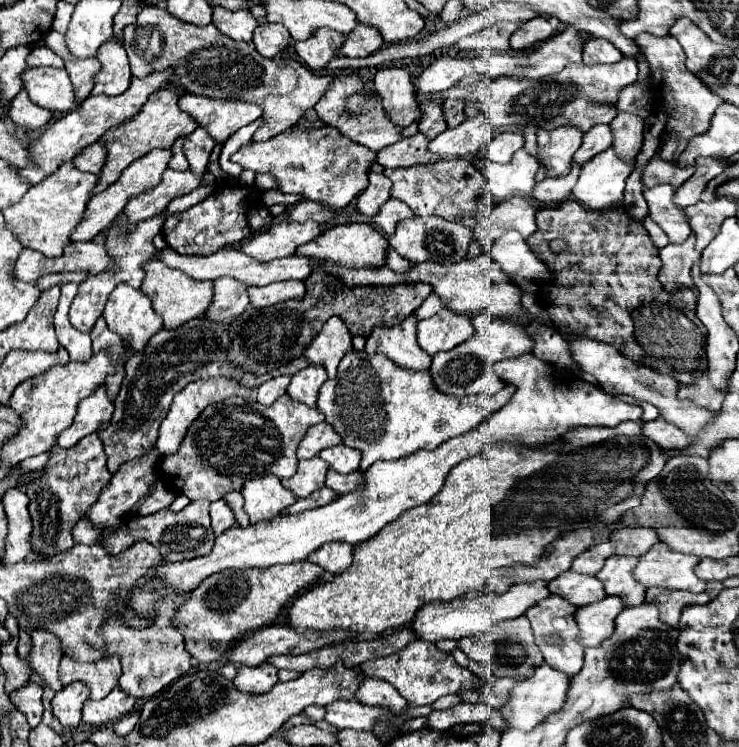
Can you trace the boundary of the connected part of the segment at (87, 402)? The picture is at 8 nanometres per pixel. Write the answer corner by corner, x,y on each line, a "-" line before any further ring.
98,387
90,397
82,399
78,405
78,415
74,423
56,437
56,445
70,449
74,447
82,437
90,433
98,433
98,429
106,429
110,425
114,405
106,397
106,387

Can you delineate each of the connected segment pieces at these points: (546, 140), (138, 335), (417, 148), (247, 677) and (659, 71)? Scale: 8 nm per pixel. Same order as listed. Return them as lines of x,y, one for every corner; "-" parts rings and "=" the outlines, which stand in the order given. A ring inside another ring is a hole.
558,127
554,131
538,131
538,159
546,167
548,177
566,175
572,167
572,157
582,143
582,133
576,127
=
124,283
110,293
104,319
108,329
122,337
130,353
142,351
150,337
164,327
162,319
154,313
150,299
140,293
140,289
136,291
=
416,133
378,151
376,163
380,163
382,167
412,167
412,165
426,165
430,161
440,161
440,157
432,155
426,147
428,137
424,133
=
270,663
260,667
240,667
234,679
236,689
242,693
266,693
278,683
278,669
=
642,33
636,37
636,41
638,41
642,54
650,63
651,87
660,101
658,102
659,107
668,113
664,131
674,133
678,139
678,149
674,153
678,157
678,153
688,145
692,137
709,129
711,119
714,117
714,109
722,103
722,99
714,95
708,86
698,81
698,77
694,77
694,73
686,69
684,51
672,35
656,37
650,33
-
690,103
694,105
694,109
690,109

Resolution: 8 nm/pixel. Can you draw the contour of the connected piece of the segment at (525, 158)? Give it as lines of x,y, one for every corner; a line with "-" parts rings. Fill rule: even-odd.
520,149
518,153
514,153
508,165
486,165
484,167
486,189
498,201
504,201
514,195
528,197
536,185
534,177
538,173
538,167
540,163
530,153

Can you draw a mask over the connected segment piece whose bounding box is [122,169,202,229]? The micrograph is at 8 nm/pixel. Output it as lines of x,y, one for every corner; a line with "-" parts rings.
166,169
166,173
162,175
162,181
154,189
148,189
146,193
132,197
122,209
122,215
128,219
128,229
134,229
138,221
150,219
156,213
164,211
172,199
190,193
200,185
200,181
202,177
194,175
190,169
184,173

